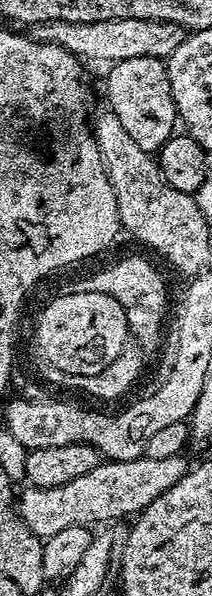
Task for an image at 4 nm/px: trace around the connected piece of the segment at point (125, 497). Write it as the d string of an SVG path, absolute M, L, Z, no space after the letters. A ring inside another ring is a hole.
M138 455L131 461L104 460L88 469L85 475L77 475L67 483L60 485L28 484L27 490L17 497L17 512L23 522L33 531L36 537L45 539L61 531L61 527L70 525L92 524L95 521L111 521L125 513L138 515L153 503L173 483L177 483L186 475L189 461L183 455L169 459L153 459L146 455Z

